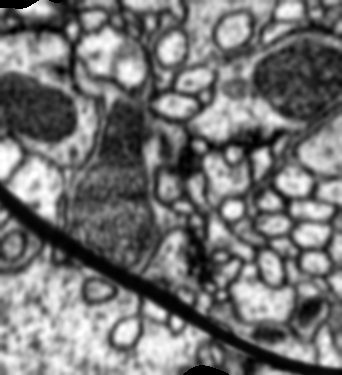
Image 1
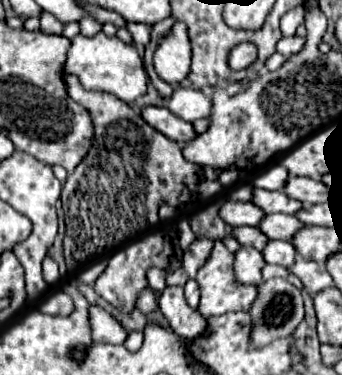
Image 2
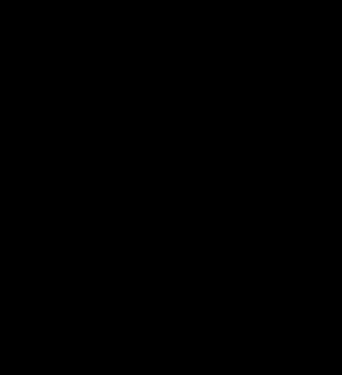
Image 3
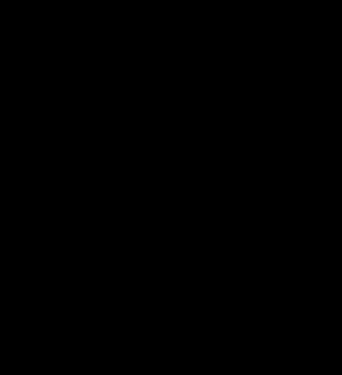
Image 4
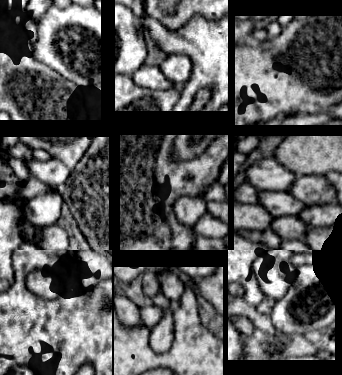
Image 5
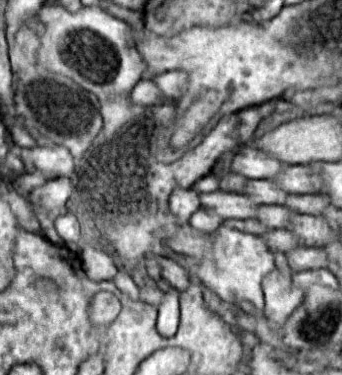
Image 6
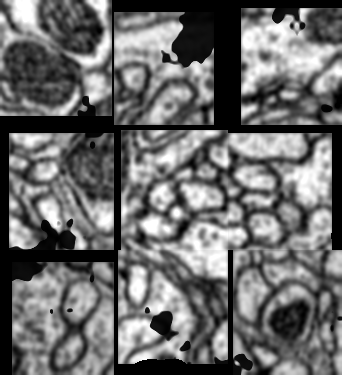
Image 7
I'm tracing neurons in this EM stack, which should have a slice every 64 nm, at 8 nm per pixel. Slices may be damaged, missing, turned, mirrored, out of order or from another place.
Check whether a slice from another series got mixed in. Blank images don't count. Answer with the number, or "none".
none

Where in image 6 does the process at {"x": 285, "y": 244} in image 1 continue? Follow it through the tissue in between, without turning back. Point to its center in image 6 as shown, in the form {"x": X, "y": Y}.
{"x": 254, "y": 226}

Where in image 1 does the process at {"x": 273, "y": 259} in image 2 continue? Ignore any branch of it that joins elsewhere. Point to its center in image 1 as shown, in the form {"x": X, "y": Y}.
{"x": 315, "y": 263}

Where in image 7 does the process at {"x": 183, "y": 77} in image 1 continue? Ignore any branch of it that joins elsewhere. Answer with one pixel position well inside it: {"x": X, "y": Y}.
{"x": 135, "y": 79}

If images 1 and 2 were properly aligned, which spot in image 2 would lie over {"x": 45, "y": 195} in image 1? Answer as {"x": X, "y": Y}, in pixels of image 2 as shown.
{"x": 41, "y": 193}

